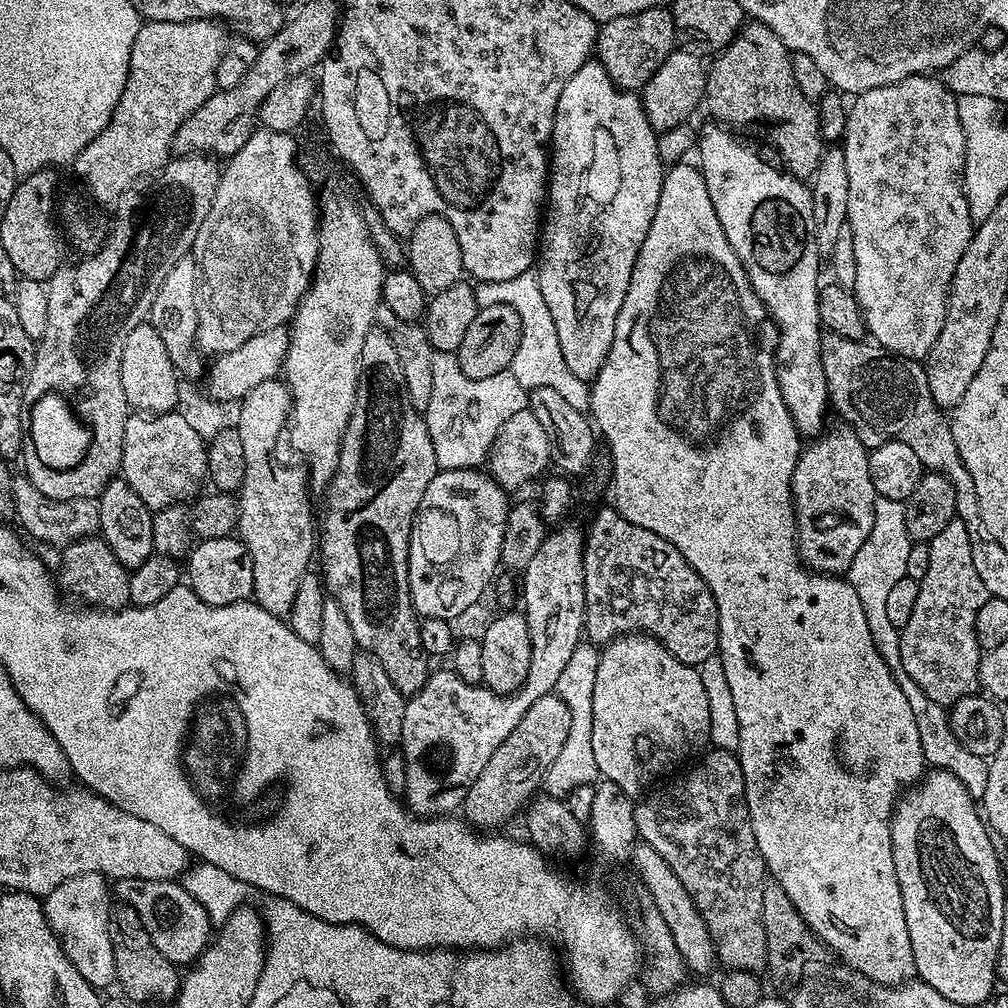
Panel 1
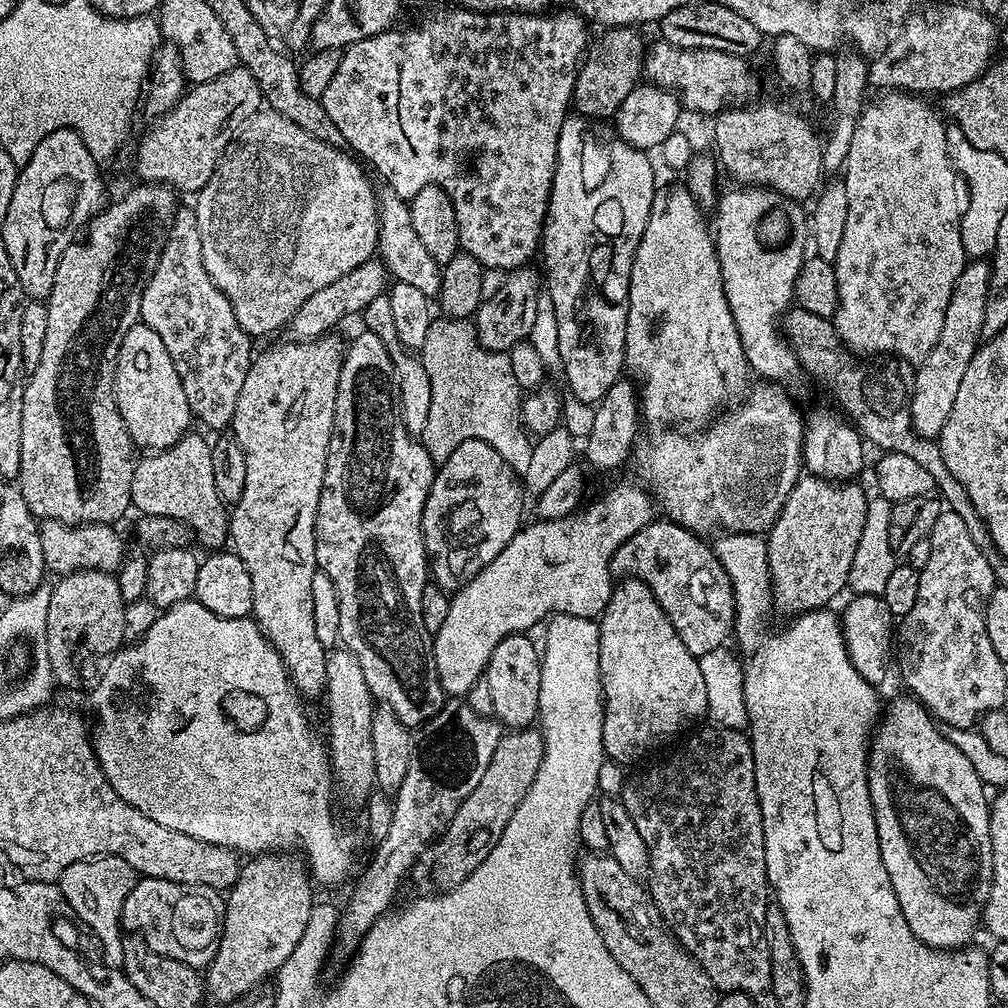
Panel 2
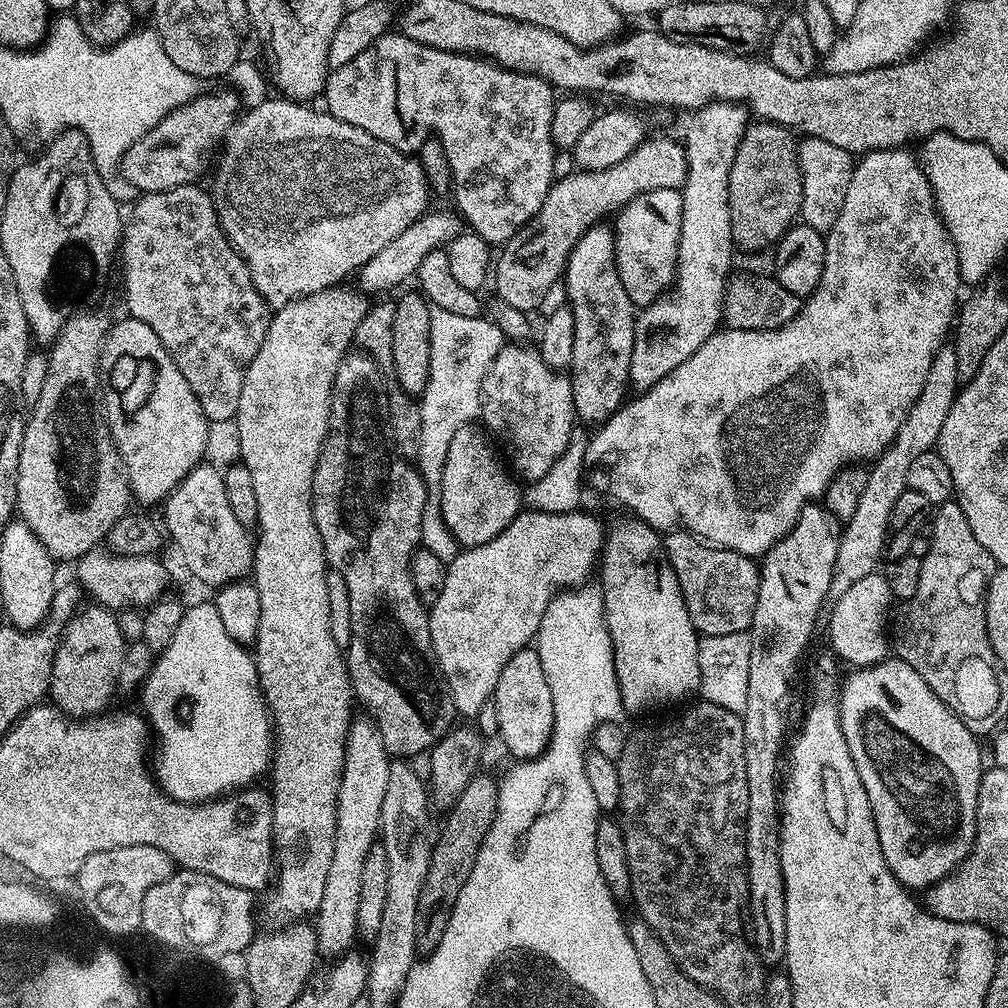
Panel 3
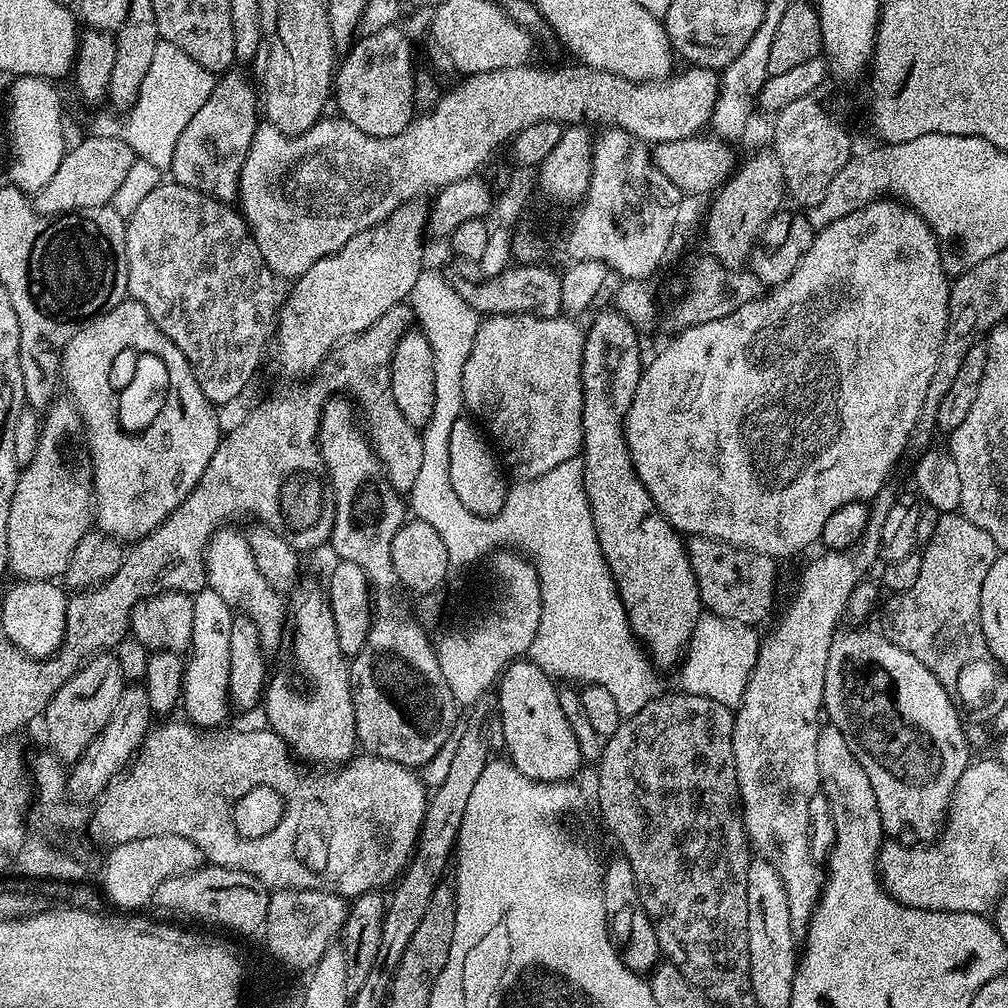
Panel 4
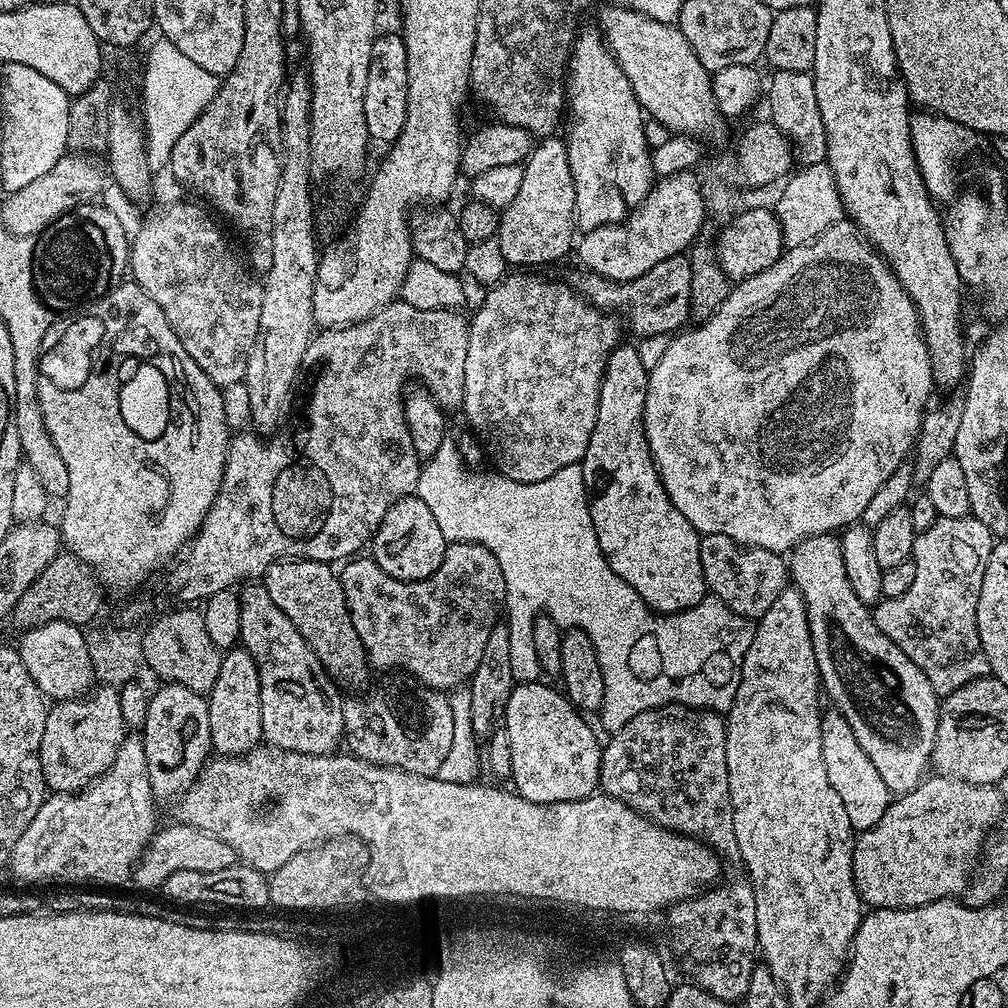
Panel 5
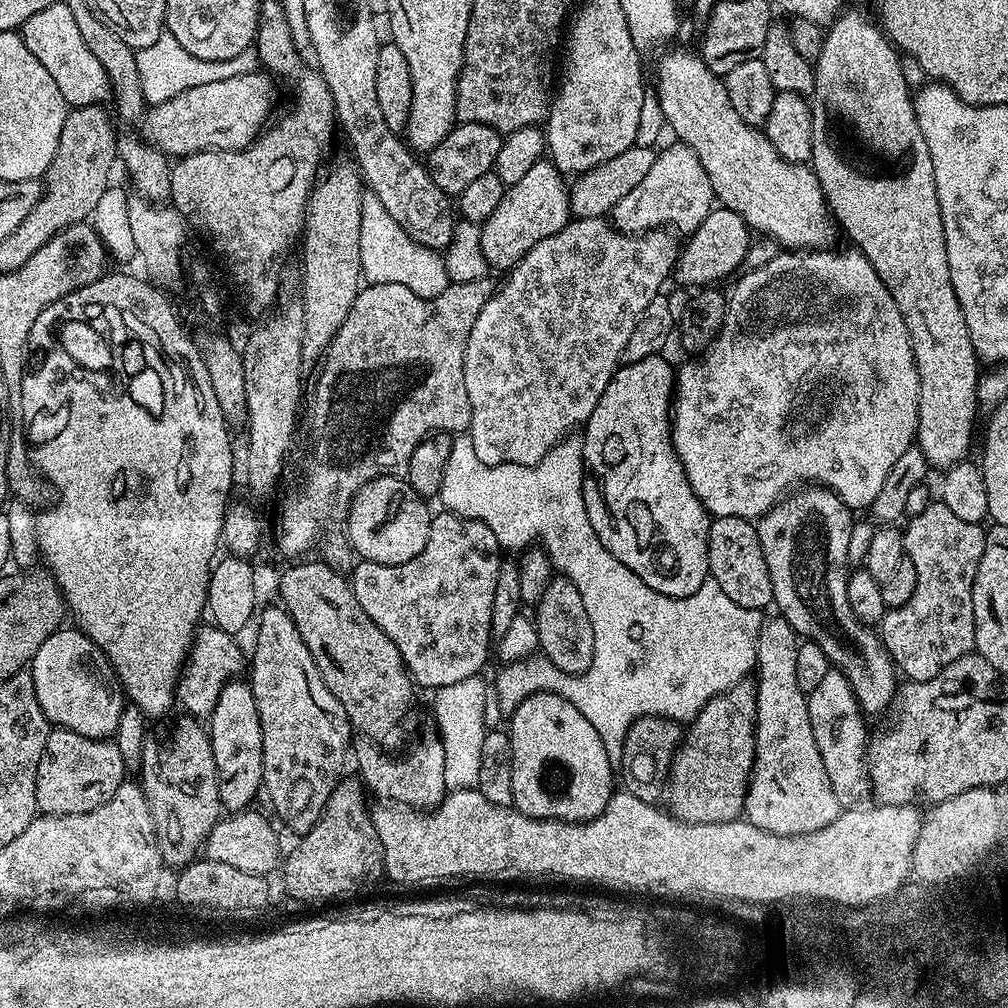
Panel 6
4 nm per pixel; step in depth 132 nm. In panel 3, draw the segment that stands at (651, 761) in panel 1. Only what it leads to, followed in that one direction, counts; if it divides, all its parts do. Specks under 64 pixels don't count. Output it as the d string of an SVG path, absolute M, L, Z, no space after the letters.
M627 519L607 529L602 563L598 568L598 587L604 596L604 621L612 643L620 701L624 704L625 713L631 714L643 708L660 708L675 700L687 701L687 696L699 689L701 637L694 622L690 622L678 578L664 553L661 533L642 520Z

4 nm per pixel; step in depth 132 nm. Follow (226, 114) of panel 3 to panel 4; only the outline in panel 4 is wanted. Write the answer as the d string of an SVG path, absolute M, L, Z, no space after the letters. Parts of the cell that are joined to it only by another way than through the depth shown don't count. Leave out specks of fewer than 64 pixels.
M88 134L85 140L69 147L62 158L62 166L42 190L34 193L36 211L41 216L55 218L65 214L85 212L88 208L103 208L113 203L120 187L128 180L132 167L138 164L136 151L119 136Z

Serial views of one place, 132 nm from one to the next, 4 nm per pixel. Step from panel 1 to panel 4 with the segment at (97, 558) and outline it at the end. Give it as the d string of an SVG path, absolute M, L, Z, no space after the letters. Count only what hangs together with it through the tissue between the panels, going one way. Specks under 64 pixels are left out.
M97 654L87 660L81 668L54 694L50 706L46 706L42 725L48 731L48 744L52 755L65 765L71 766L94 742L94 738L110 722L114 710L118 710L118 698L122 698L126 681L120 663L112 654Z

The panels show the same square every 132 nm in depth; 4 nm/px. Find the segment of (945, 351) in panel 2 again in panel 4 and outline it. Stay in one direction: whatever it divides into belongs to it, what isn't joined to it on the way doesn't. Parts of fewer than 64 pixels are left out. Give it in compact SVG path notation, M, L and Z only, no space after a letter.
M885 486L870 501L870 522L859 544L847 554L825 551L824 556L805 566L804 577L801 578L788 609L781 614L776 629L769 636L763 637L756 665L746 682L746 694L740 707L734 712L736 725L732 745L744 831L748 833L751 851L759 859L770 862L782 878L786 898L790 902L792 931L796 934L807 933L812 911L824 890L828 854L836 839L836 832L832 829L832 812L828 808L824 789L820 786L818 770L818 738L822 727L820 716L822 720L826 658L830 658L830 642L838 631L836 619L840 612L842 616L847 609L851 592L865 579L864 571L872 563L877 563L882 526L886 526L886 514L890 514L890 510L897 503L898 496L891 492L891 487Z

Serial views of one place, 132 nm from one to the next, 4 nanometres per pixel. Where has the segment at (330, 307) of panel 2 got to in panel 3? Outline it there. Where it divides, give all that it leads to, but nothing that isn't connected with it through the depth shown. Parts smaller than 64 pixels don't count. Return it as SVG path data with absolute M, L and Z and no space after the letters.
M455 210L432 211L425 211L423 216L417 218L410 226L406 226L406 230L402 230L402 234L398 234L398 238L386 242L386 246L382 246L382 250L378 250L378 254L374 254L374 258L370 258L370 262L361 266L358 273L361 284L359 287L365 293L388 294L391 293L388 292L391 288L398 287L403 280L411 281L422 266L422 258L426 258L426 254L430 254L430 250L444 248L461 232L462 217L459 212Z

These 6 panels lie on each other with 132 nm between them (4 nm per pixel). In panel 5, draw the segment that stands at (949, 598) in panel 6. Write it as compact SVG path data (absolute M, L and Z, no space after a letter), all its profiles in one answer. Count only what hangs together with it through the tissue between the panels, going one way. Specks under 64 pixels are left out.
M970 514L962 518L937 516L932 525L916 534L911 559L914 562L914 582L910 585L910 590L906 590L906 594L898 598L881 599L872 608L872 617L878 630L882 630L882 634L886 634L886 638L890 638L890 642L894 642L894 646L898 646L898 650L902 650L902 654L906 654L906 658L910 658L910 662L914 662L914 666L918 666L918 670L926 674L937 697L946 697L954 690L966 686L966 682L989 675L988 665L983 659L972 659L980 652L976 621L978 594L984 564L988 561L993 543L991 530L982 526L982 522L978 522Z

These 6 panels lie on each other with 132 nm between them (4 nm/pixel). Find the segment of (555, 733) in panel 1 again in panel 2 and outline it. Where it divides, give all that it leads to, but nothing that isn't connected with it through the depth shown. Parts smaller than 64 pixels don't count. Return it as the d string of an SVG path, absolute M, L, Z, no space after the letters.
M529 726L508 730L501 735L498 746L494 746L494 754L490 757L490 766L482 773L482 778L470 794L458 806L454 818L446 826L431 849L432 880L437 889L451 890L457 888L482 862L486 862L486 854L494 850L498 838L502 838L502 830L506 830L506 822L510 822L510 814L526 798L526 790L534 782L544 757L544 733L539 727Z

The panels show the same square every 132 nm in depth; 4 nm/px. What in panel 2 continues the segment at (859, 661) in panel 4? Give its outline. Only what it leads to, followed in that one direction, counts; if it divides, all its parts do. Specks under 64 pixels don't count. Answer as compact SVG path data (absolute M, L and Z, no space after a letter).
M903 695L898 697L889 708L887 705L868 745L868 789L870 790L874 822L878 826L878 850L882 854L882 866L886 866L886 874L890 874L890 886L894 886L898 906L912 933L922 943L929 944L932 948L960 950L973 943L972 935L975 934L976 927L978 929L981 927L984 904L988 901L992 885L992 843L990 842L990 818L988 817L990 796L987 796L986 785L980 780L974 766L970 764L969 758L962 754L954 742L948 740L947 735L938 727L932 713L911 695Z

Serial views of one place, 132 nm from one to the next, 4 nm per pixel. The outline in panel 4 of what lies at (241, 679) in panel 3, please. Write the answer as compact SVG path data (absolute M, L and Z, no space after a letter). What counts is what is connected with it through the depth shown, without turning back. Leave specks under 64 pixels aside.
M203 587L192 596L194 626L192 627L192 646L184 666L184 691L182 693L182 712L195 727L201 730L216 730L230 713L230 689L228 671L230 670L230 622L234 609L222 602L222 594L210 587Z

